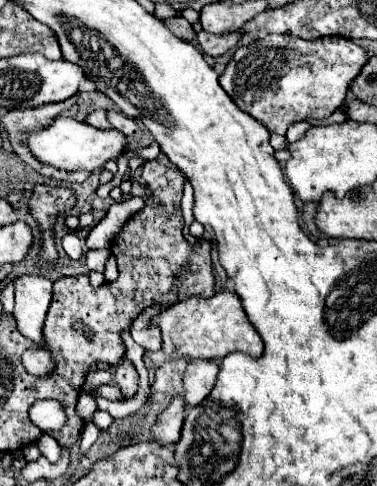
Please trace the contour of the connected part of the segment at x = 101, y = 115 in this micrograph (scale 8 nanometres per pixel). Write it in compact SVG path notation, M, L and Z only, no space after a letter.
M94 110L94 112L90 112L86 120L88 120L92 126L96 126L96 128L112 128L110 122L106 120L106 112L104 112L104 110Z

